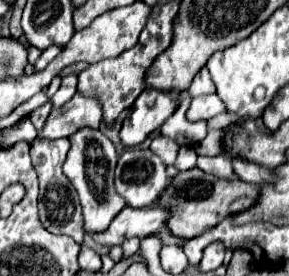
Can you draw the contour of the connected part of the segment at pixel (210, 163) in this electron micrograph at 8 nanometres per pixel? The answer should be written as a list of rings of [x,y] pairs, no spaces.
[[[199,157],[197,169],[201,169],[203,173],[217,175],[217,177],[235,177],[229,157]]]

